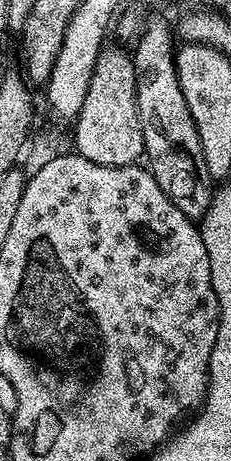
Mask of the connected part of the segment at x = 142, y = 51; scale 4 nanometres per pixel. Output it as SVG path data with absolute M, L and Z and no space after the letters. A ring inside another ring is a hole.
M157 16L150 17L134 48L132 57L137 72L137 112L140 114L148 167L171 202L190 220L200 221L204 219L213 199L213 179L203 158L198 128L179 86L175 43L168 24Z

